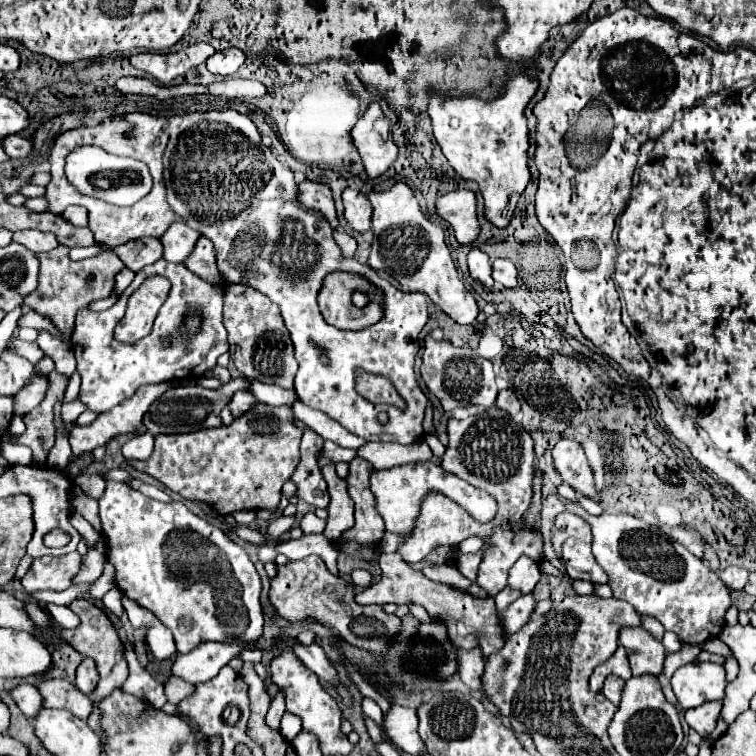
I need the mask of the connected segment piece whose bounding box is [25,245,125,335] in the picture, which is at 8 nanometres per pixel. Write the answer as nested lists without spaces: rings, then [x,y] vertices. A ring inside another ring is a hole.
[[[59,245],[57,249],[49,251],[49,253],[39,253],[39,261],[41,261],[39,285],[33,293],[29,293],[25,297],[25,305],[29,305],[37,313],[49,317],[51,323],[55,325],[55,329],[61,331],[63,335],[67,335],[69,329],[73,327],[73,321],[75,321],[75,315],[79,309],[83,309],[89,301],[97,301],[97,299],[111,295],[113,277],[115,277],[115,273],[119,273],[125,267],[123,261],[113,251],[105,251],[97,257],[83,259],[83,261],[71,261],[69,247],[65,247],[65,245]]]

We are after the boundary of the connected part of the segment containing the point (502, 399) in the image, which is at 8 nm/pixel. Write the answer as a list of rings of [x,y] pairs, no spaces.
[[[511,388],[505,389],[505,391],[499,391],[495,405],[499,407],[499,409],[507,411],[509,415],[515,415],[515,413],[519,411],[519,407],[521,407],[521,405],[519,405],[519,399],[517,399],[517,395],[515,395],[515,391]]]

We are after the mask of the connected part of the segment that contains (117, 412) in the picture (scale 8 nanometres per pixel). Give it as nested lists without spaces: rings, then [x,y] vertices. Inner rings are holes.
[[[167,381],[167,383],[157,383],[157,385],[145,385],[145,387],[139,387],[135,391],[133,397],[129,397],[127,401],[121,401],[119,405],[115,405],[113,409],[109,409],[107,413],[101,413],[91,425],[79,425],[79,423],[73,423],[71,431],[69,431],[68,439],[73,451],[71,461],[77,459],[83,451],[93,451],[95,447],[101,447],[105,445],[107,441],[111,441],[113,437],[117,435],[123,435],[123,433],[145,433],[143,425],[141,425],[141,419],[143,419],[143,413],[147,413],[149,405],[159,399],[167,389],[171,387],[179,387],[181,381]]]

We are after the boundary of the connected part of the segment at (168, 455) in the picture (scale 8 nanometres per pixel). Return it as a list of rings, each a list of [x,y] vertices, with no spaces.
[[[257,401],[229,427],[201,429],[181,435],[157,435],[155,451],[147,461],[127,461],[129,467],[155,477],[183,499],[197,499],[221,515],[235,511],[275,509],[281,487],[301,461],[301,429],[295,425],[291,405],[267,405]]]

